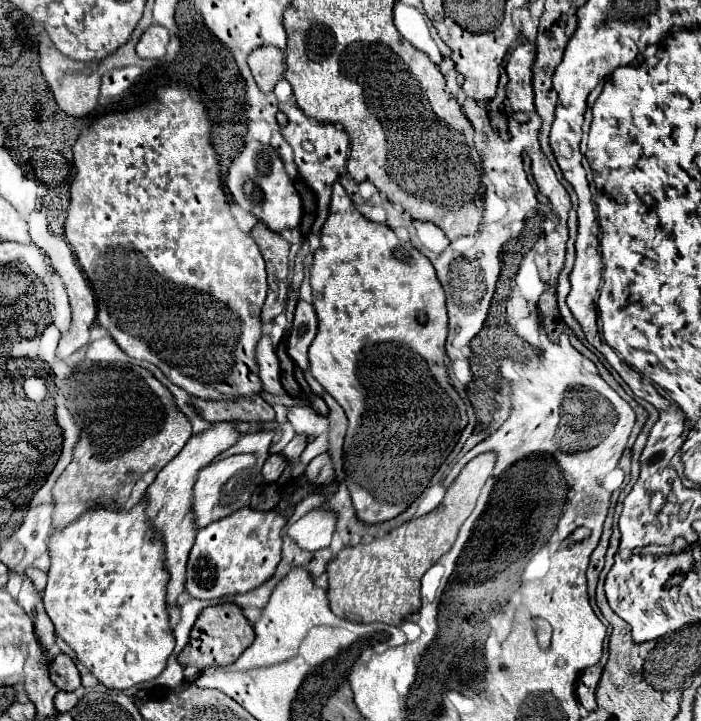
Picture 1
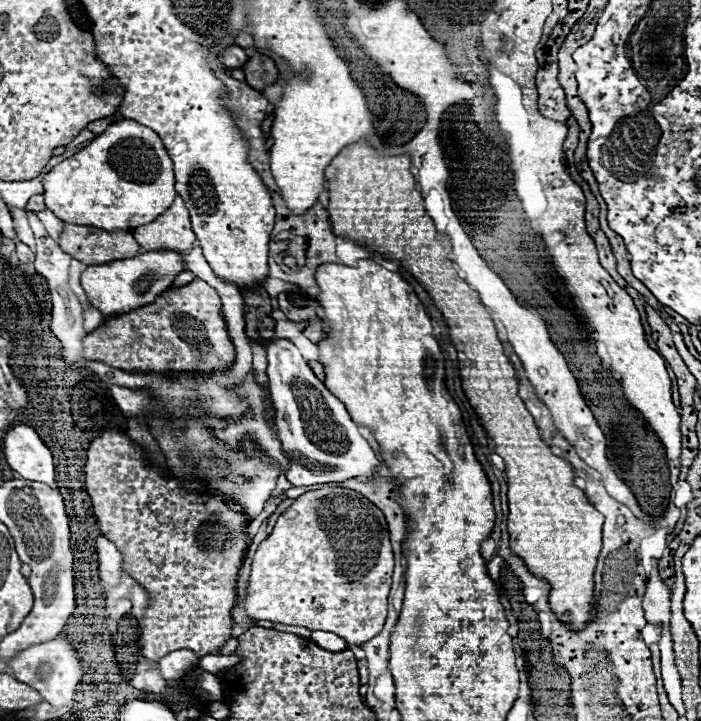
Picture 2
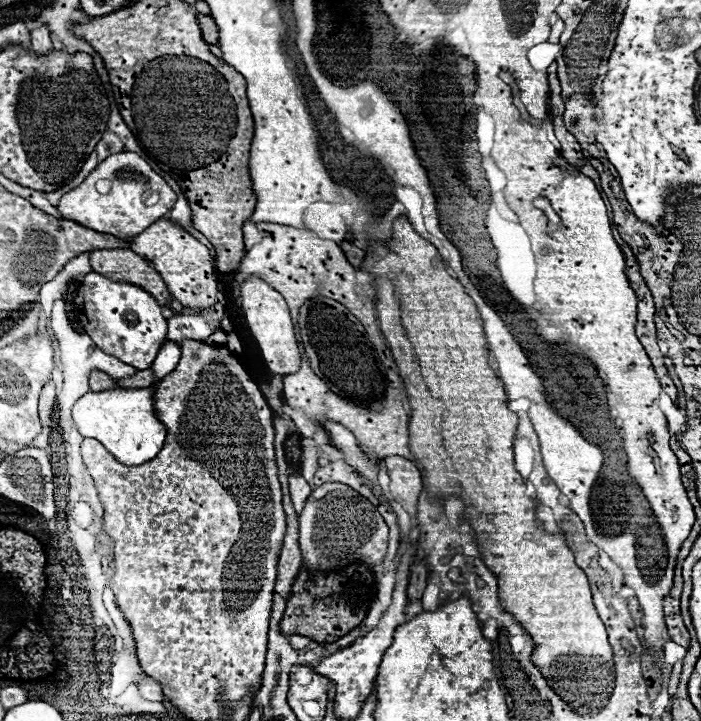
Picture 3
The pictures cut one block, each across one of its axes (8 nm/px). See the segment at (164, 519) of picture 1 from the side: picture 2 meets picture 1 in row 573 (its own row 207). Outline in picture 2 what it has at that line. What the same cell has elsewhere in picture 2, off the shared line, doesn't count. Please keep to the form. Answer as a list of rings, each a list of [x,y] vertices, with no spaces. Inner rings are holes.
[[[176,196],[172,206],[166,212],[162,212],[154,222],[138,226],[132,234],[144,250],[168,248],[168,250],[188,252],[194,248],[196,242],[188,210],[180,196]]]

